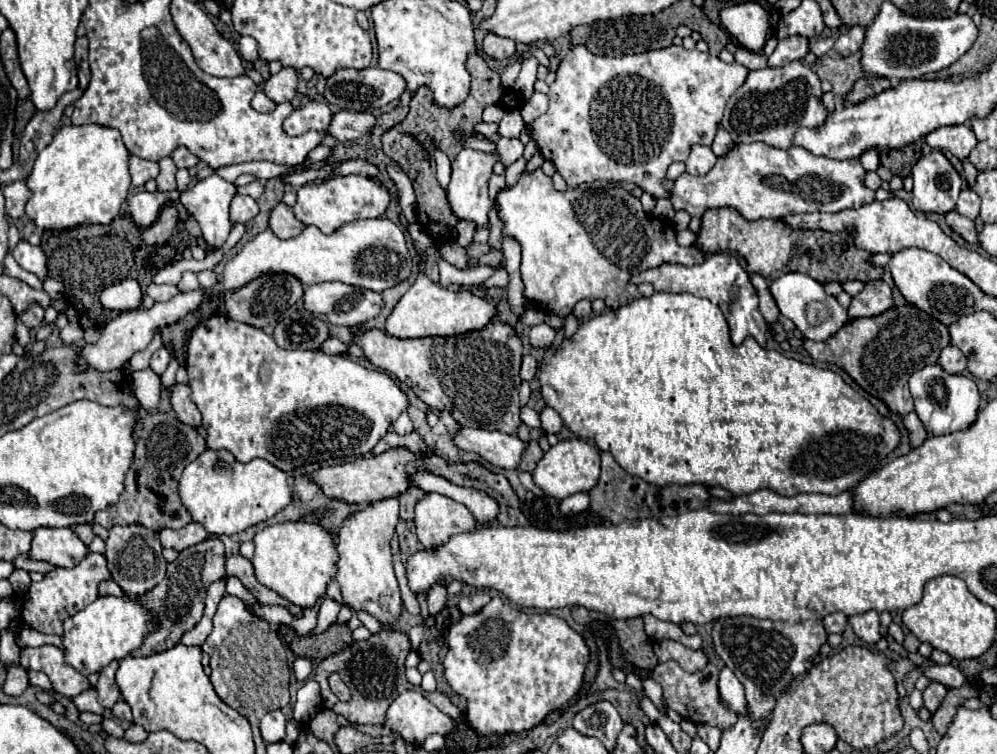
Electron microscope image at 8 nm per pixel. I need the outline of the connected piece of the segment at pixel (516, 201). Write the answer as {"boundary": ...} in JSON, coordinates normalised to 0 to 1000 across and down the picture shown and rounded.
{"boundary":[[[541,223],[533,231],[525,228],[515,249],[498,257],[496,268],[507,297],[505,310],[519,316],[525,329],[523,369],[527,393],[559,419],[573,416],[581,398],[603,395],[609,408],[621,408],[631,401],[627,379],[635,363],[669,347],[697,353],[707,345],[703,332],[683,329],[677,321],[675,302],[647,284],[643,268],[623,247],[559,255],[553,236]]]}

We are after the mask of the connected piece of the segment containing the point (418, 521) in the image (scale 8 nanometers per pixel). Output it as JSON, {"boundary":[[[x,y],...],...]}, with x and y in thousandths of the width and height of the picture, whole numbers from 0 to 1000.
{"boundary":[[[430,653],[416,671],[416,698],[422,721],[436,727],[438,721],[446,721],[454,708],[476,703],[476,687],[464,668]]]}

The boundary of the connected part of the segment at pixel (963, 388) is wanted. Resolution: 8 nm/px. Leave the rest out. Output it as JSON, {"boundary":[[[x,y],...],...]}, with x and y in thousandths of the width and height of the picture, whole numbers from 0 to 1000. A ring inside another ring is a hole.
{"boundary":[[[930,483],[928,488],[914,496],[912,515],[918,531],[918,546],[924,554],[928,570],[936,578],[942,578],[948,573],[960,573],[968,568],[968,562],[976,562],[976,557],[980,554],[982,515],[974,501],[966,496],[950,496],[942,483]],[[942,512],[944,512],[946,528],[942,525]]]}

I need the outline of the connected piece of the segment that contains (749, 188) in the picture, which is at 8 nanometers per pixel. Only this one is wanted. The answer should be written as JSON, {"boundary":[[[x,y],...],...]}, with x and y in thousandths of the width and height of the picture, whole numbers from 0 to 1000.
{"boundary":[[[765,188],[737,191],[707,233],[683,231],[673,252],[677,279],[687,279],[693,289],[703,289],[711,276],[737,276],[747,292],[773,289],[805,281],[844,281],[864,276],[878,265],[878,255],[866,244],[868,225],[860,210],[838,212],[817,207],[803,194],[791,199],[775,196]]]}

